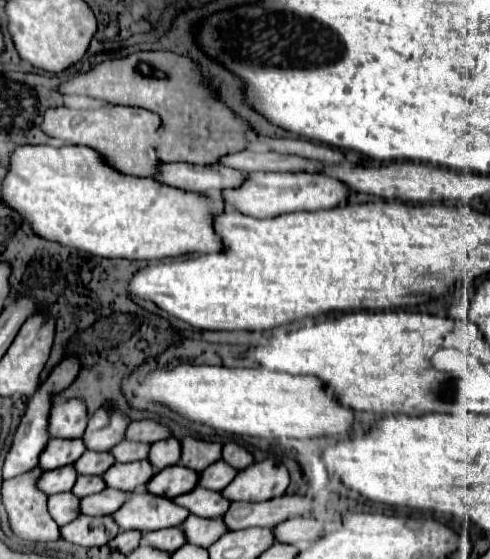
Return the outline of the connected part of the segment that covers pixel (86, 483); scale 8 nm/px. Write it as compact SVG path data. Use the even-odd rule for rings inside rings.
M84 475L84 477L78 477L78 479L76 479L76 485L72 487L72 493L76 493L76 497L82 499L82 497L88 497L88 495L100 493L104 487L106 487L106 485L102 483L102 477Z

